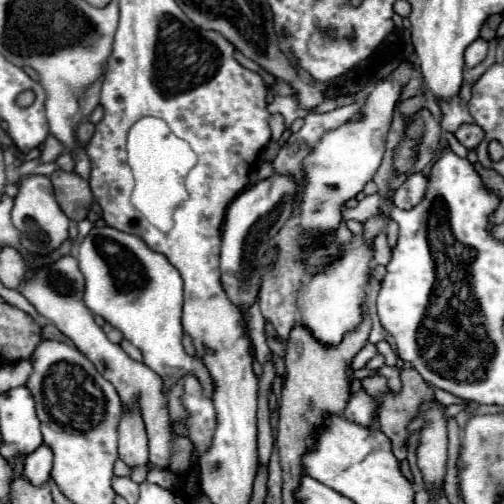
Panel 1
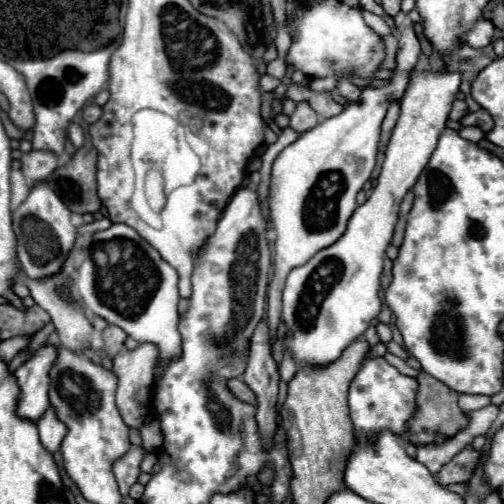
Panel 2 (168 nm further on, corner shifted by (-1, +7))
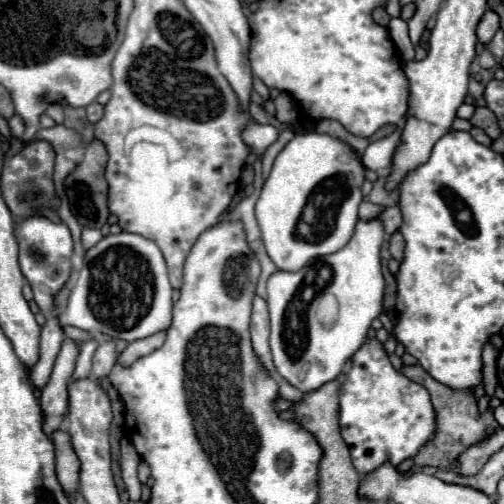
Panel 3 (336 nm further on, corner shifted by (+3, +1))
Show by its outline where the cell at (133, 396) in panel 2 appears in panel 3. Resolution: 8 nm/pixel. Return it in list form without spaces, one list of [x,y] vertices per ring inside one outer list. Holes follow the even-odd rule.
[[[161,331],[159,335],[151,335],[151,337],[147,337],[147,339],[133,341],[133,343],[129,343],[127,349],[119,355],[117,363],[119,363],[121,367],[129,367],[129,365],[133,365],[139,357],[145,357],[145,355],[157,351],[157,349],[163,345],[163,341],[165,341],[165,333],[163,333],[163,331]]]

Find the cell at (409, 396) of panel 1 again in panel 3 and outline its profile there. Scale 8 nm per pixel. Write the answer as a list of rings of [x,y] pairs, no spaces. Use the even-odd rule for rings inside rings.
[[[419,365],[403,367],[403,375],[409,377],[411,381],[423,385],[429,391],[431,403],[433,403],[433,409],[435,409],[435,435],[413,457],[413,461],[417,465],[433,465],[433,467],[439,467],[439,469],[455,469],[455,463],[457,463],[457,457],[459,457],[461,451],[465,451],[467,447],[483,441],[487,435],[491,435],[499,427],[497,421],[493,419],[495,399],[491,401],[489,411],[485,415],[479,415],[477,403],[469,395],[469,391],[451,391],[449,387],[443,387],[443,383],[435,383],[435,379],[431,379],[431,375],[427,375]]]

